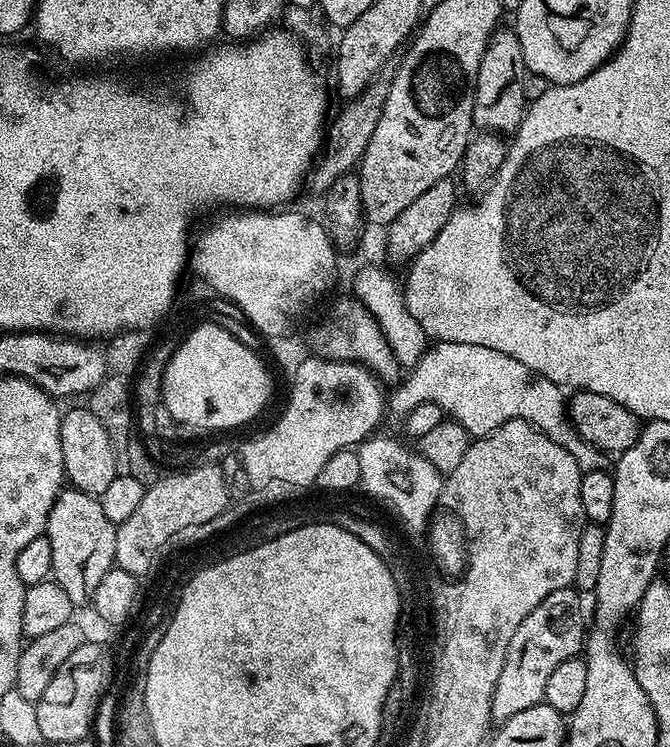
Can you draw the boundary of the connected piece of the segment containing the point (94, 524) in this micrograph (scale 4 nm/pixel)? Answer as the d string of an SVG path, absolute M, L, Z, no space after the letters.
M68 486L61 491L50 510L46 535L52 559L51 579L66 590L72 605L87 605L94 590L98 590L98 582L102 582L102 577L115 565L116 525L106 518L106 514L102 514L97 497Z

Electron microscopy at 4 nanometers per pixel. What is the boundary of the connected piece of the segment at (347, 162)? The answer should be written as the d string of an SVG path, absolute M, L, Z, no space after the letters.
M387 79L373 80L363 94L345 103L348 105L337 114L333 124L331 121L330 131L325 137L322 151L306 178L307 187L310 186L314 193L320 194L320 196L325 195L338 178L353 171L359 165L366 152L366 146L374 134L374 126L378 126L378 118L382 118L382 106L386 106L388 86Z

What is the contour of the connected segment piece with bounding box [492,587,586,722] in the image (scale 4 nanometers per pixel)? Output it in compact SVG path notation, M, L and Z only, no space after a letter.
M575 587L554 590L550 598L542 598L542 602L534 606L534 610L526 614L526 618L522 618L522 626L518 626L510 642L502 674L498 674L498 684L494 686L493 721L503 722L509 716L518 714L518 710L526 710L541 703L550 674L554 674L554 670L562 666L562 662L583 653L586 612L580 609L580 599L581 593Z

